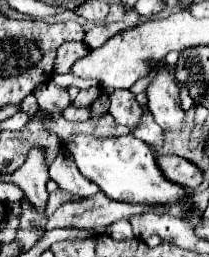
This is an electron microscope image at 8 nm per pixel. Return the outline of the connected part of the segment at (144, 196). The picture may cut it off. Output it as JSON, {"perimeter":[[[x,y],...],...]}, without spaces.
{"perimeter":[[[73,135],[63,141],[65,149],[75,157],[79,171],[99,185],[99,189],[113,201],[123,203],[141,203],[167,209],[179,201],[185,201],[187,189],[179,183],[169,181],[155,159],[155,149],[135,139],[133,135],[125,137],[111,137],[111,139],[95,139],[89,135]]]}

